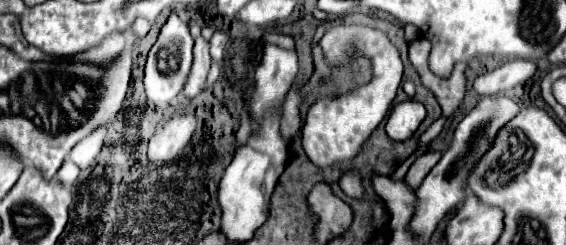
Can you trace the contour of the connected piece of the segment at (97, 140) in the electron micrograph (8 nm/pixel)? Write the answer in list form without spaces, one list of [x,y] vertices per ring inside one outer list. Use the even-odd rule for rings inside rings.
[[[98,128],[94,134],[90,134],[88,138],[80,140],[80,142],[72,148],[72,152],[70,152],[70,160],[74,160],[82,170],[94,166],[98,154],[100,154],[100,150],[102,150],[104,132],[106,132],[106,128]]]

